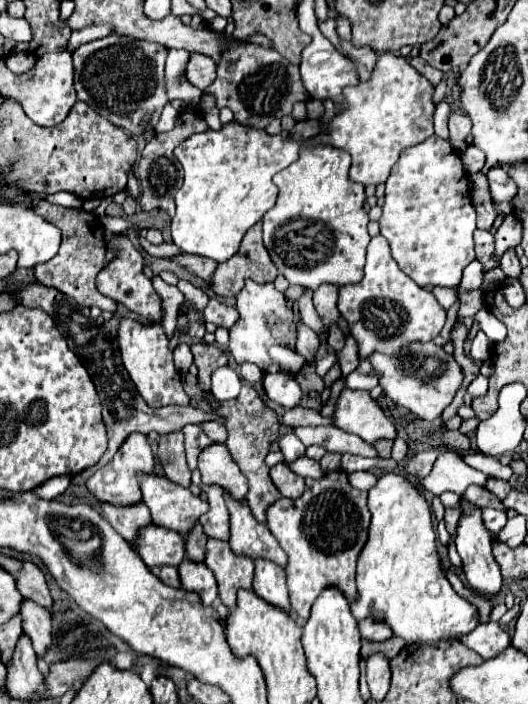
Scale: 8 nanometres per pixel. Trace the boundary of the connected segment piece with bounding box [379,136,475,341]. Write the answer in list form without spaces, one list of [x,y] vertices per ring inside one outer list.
[[[439,136],[407,148],[387,178],[381,236],[391,246],[391,256],[399,268],[421,288],[443,286],[457,290],[457,302],[447,311],[440,336],[449,340],[460,306],[459,282],[463,268],[475,260],[475,208],[469,194],[469,176],[463,170],[459,152]]]

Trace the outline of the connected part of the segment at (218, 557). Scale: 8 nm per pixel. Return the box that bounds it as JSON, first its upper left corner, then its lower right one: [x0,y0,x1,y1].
[205,538,253,608]

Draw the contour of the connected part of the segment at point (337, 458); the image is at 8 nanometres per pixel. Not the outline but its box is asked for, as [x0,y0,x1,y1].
[321,452,341,474]

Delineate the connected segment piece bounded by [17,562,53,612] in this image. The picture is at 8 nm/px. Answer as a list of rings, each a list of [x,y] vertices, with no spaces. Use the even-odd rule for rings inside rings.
[[[25,562],[25,566],[17,574],[17,586],[21,588],[21,594],[25,594],[29,600],[33,600],[41,608],[53,612],[53,598],[49,594],[45,576],[43,576],[43,572],[35,564]]]

